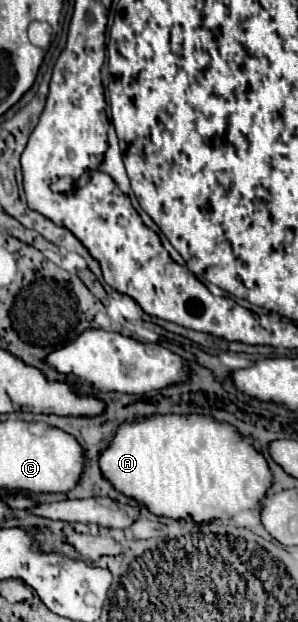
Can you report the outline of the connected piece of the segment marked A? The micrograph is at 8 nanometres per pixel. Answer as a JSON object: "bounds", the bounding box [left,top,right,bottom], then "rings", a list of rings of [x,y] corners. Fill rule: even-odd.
{"bounds":[99,412,273,524],"rings":[[[185,412],[185,414],[167,414],[167,416],[159,416],[159,414],[151,414],[151,416],[145,416],[141,420],[133,420],[133,422],[123,422],[117,426],[111,442],[99,452],[99,466],[101,466],[101,474],[103,478],[107,478],[117,492],[121,492],[123,496],[127,498],[133,498],[137,500],[139,504],[143,504],[151,514],[155,516],[165,516],[165,518],[171,518],[171,520],[193,520],[197,524],[201,522],[209,522],[209,520],[215,520],[215,518],[221,518],[223,514],[227,516],[233,516],[237,512],[243,512],[243,510],[253,510],[267,494],[267,490],[271,488],[273,484],[273,472],[267,464],[267,458],[263,452],[259,452],[255,448],[255,438],[253,436],[245,436],[237,426],[233,426],[231,422],[223,422],[223,420],[217,420],[213,416],[207,416],[207,414],[197,414],[197,412]]]}

